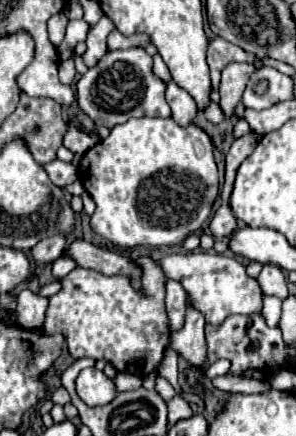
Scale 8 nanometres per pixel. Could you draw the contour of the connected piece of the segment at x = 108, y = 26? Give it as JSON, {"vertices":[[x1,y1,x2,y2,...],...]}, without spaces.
{"vertices":[[101,17,101,21,97,25,93,25,89,29,89,35,87,35,87,51,83,53,83,61,87,67,95,67,97,61,101,59,101,55,105,55,107,51,107,45,105,45,105,39,109,35,109,31,113,31,113,21,109,17]]}

